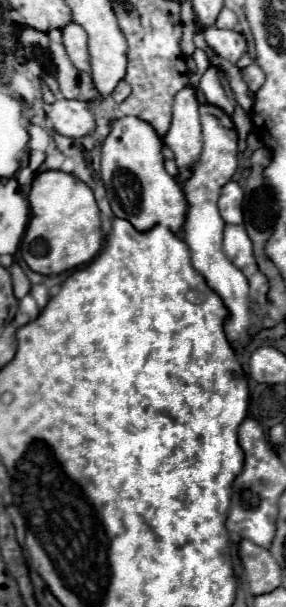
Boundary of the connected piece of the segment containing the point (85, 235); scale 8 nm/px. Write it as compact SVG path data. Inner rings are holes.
M58 170L40 172L32 182L28 198L32 206L32 218L22 238L20 252L32 272L44 276L62 274L90 262L90 258L100 252L104 240L100 228L100 212L92 190L84 182Z

